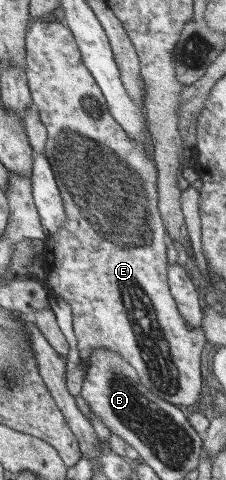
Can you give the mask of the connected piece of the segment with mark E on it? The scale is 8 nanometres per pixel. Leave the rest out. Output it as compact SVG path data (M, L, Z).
M50 16L33 19L25 34L25 43L27 56L24 76L30 90L32 105L37 108L40 122L45 127L44 156L51 168L55 185L61 195L63 212L65 212L65 221L62 228L55 234L49 234L45 237L42 262L46 264L47 275L44 275L42 283L47 288L49 296L62 298L69 304L72 314L72 330L77 341L77 352L85 367L87 359L94 354L95 350L109 348L109 350L119 352L133 368L137 368L139 380L151 394L174 405L191 406L191 404L199 404L199 400L203 400L203 396L205 396L203 392L207 392L203 388L203 384L207 384L207 380L203 380L203 376L207 376L207 372L203 372L203 352L207 352L208 342L203 328L200 326L191 328L190 325L186 324L184 316L179 312L179 303L174 300L173 294L170 292L167 267L171 266L171 237L170 231L162 225L159 215L158 167L155 164L155 159L147 156L149 144L127 137L125 131L109 115L109 108L107 108L107 102L103 98L101 88L97 86L95 78L90 76L82 63L72 32L61 21L52 20Z

